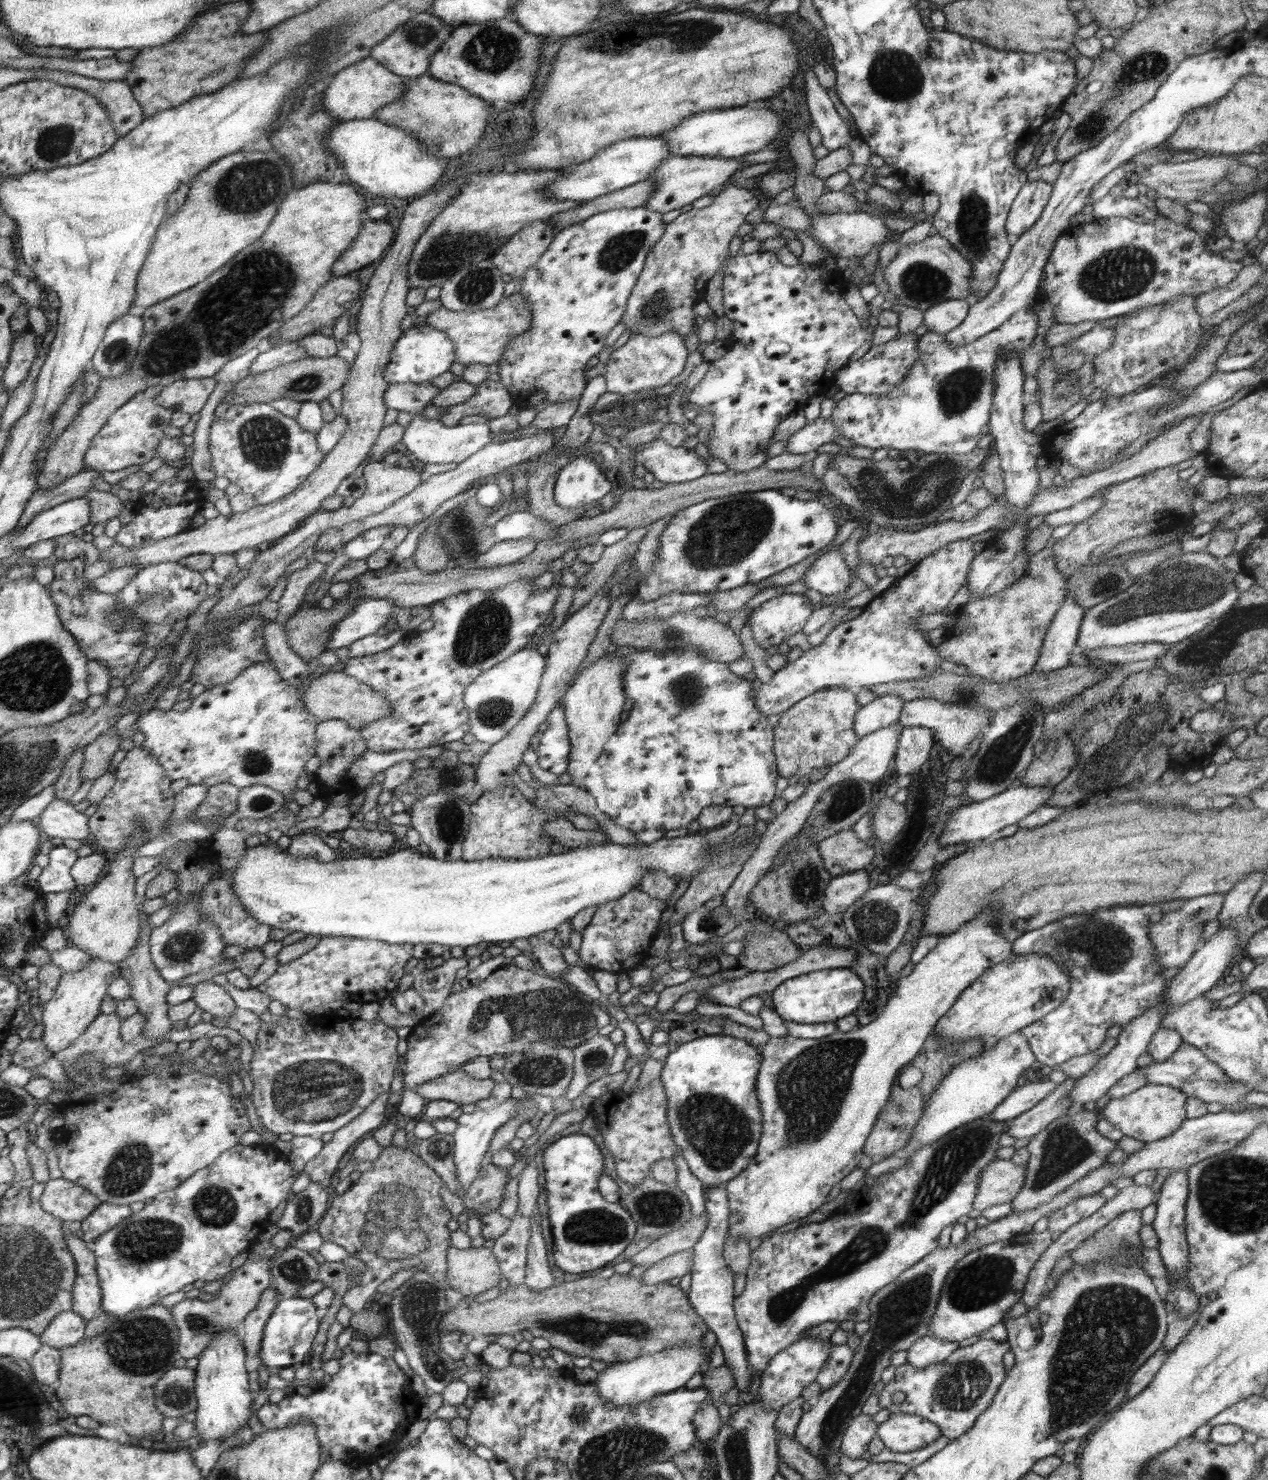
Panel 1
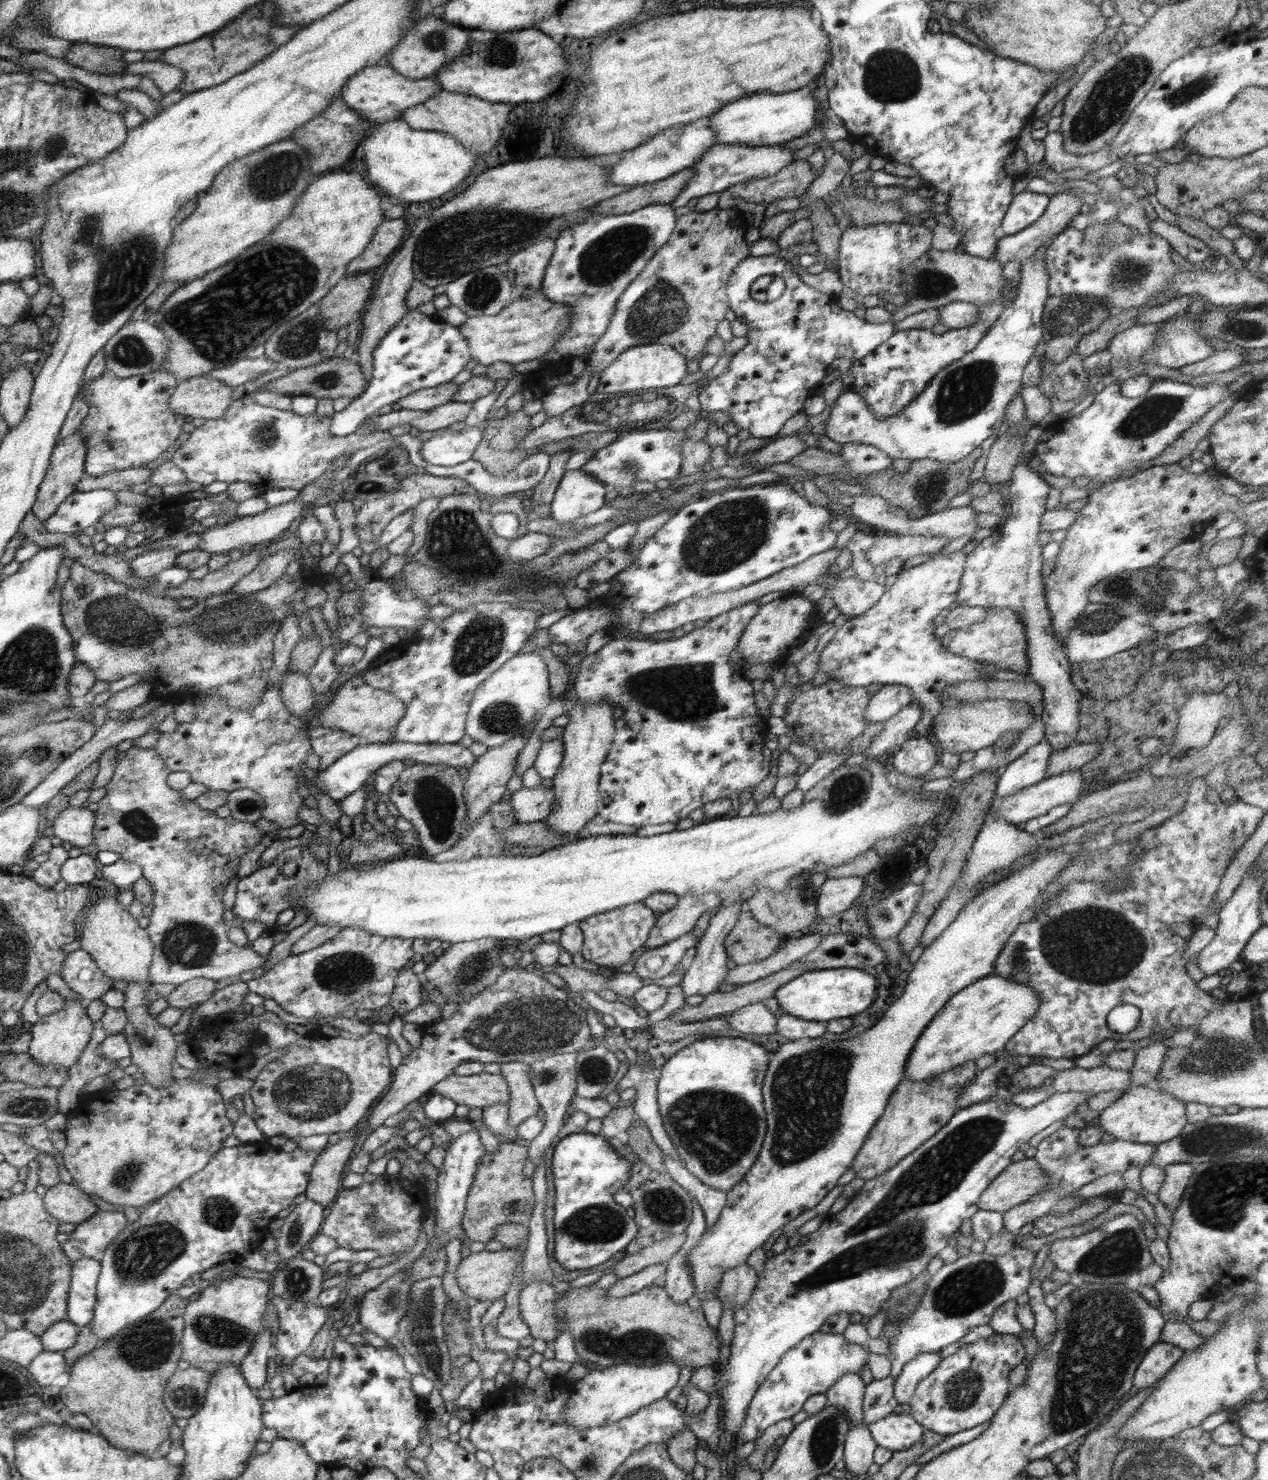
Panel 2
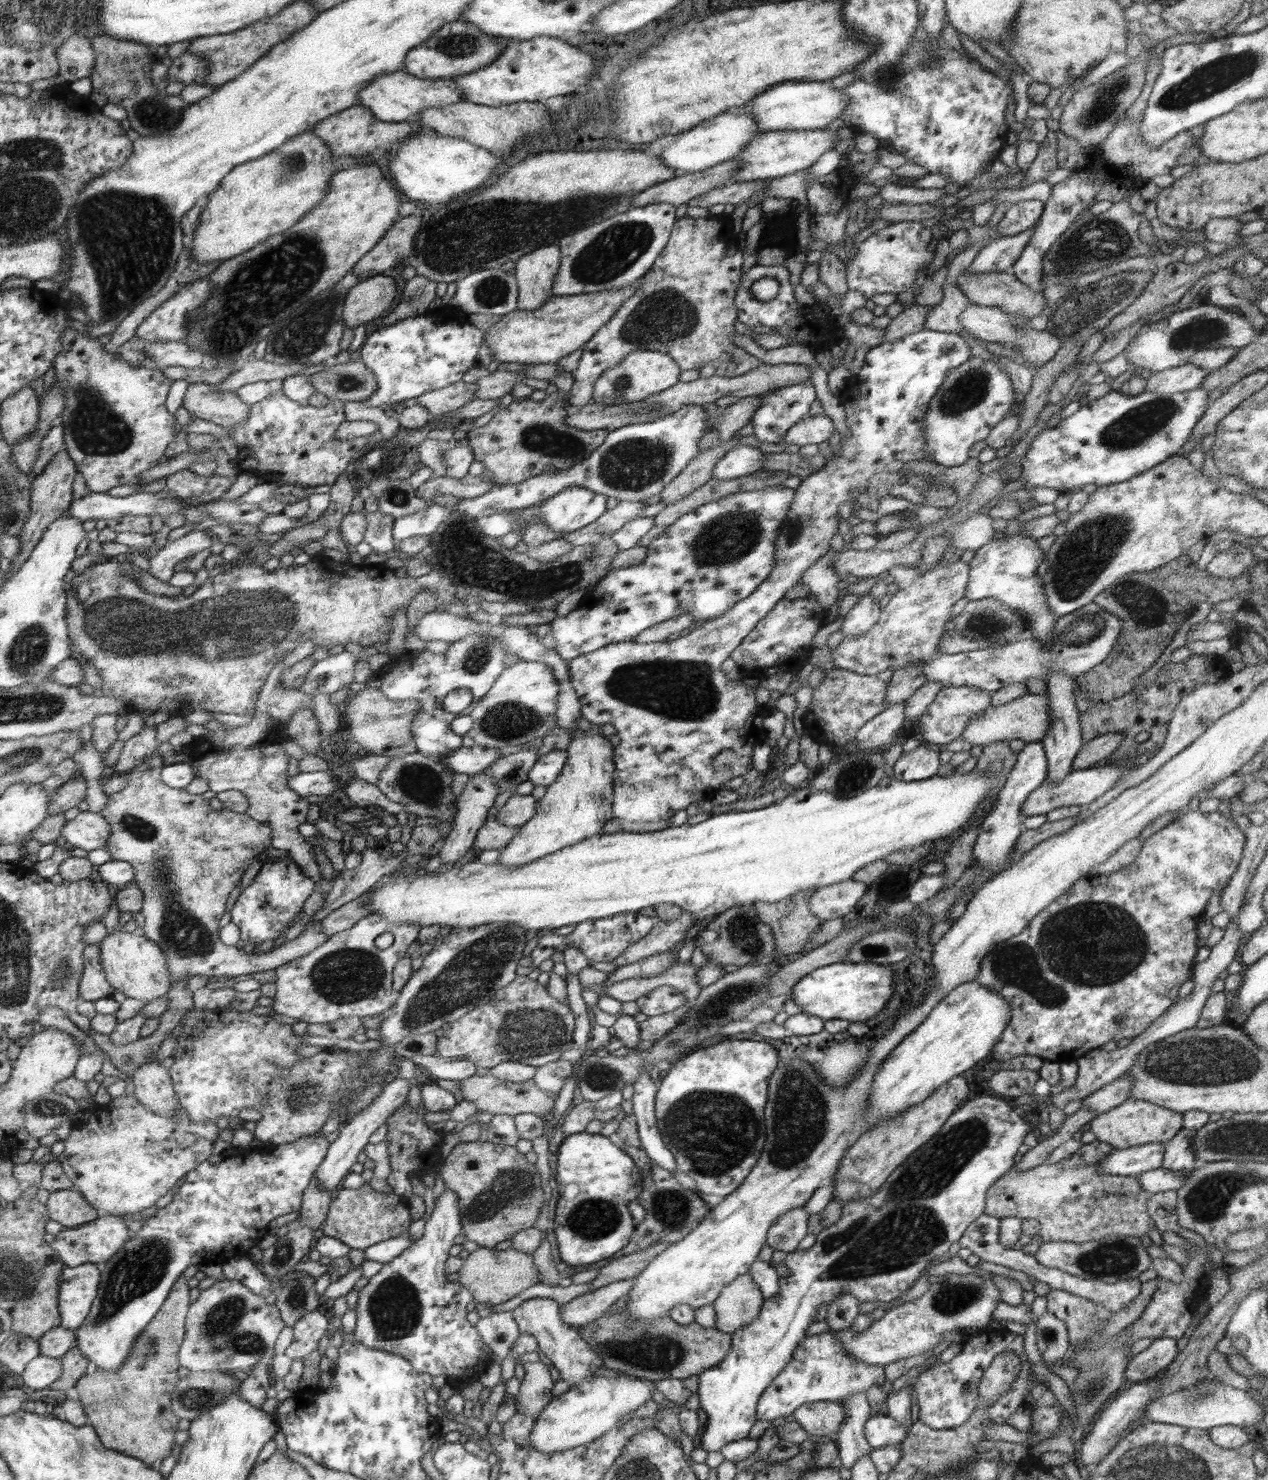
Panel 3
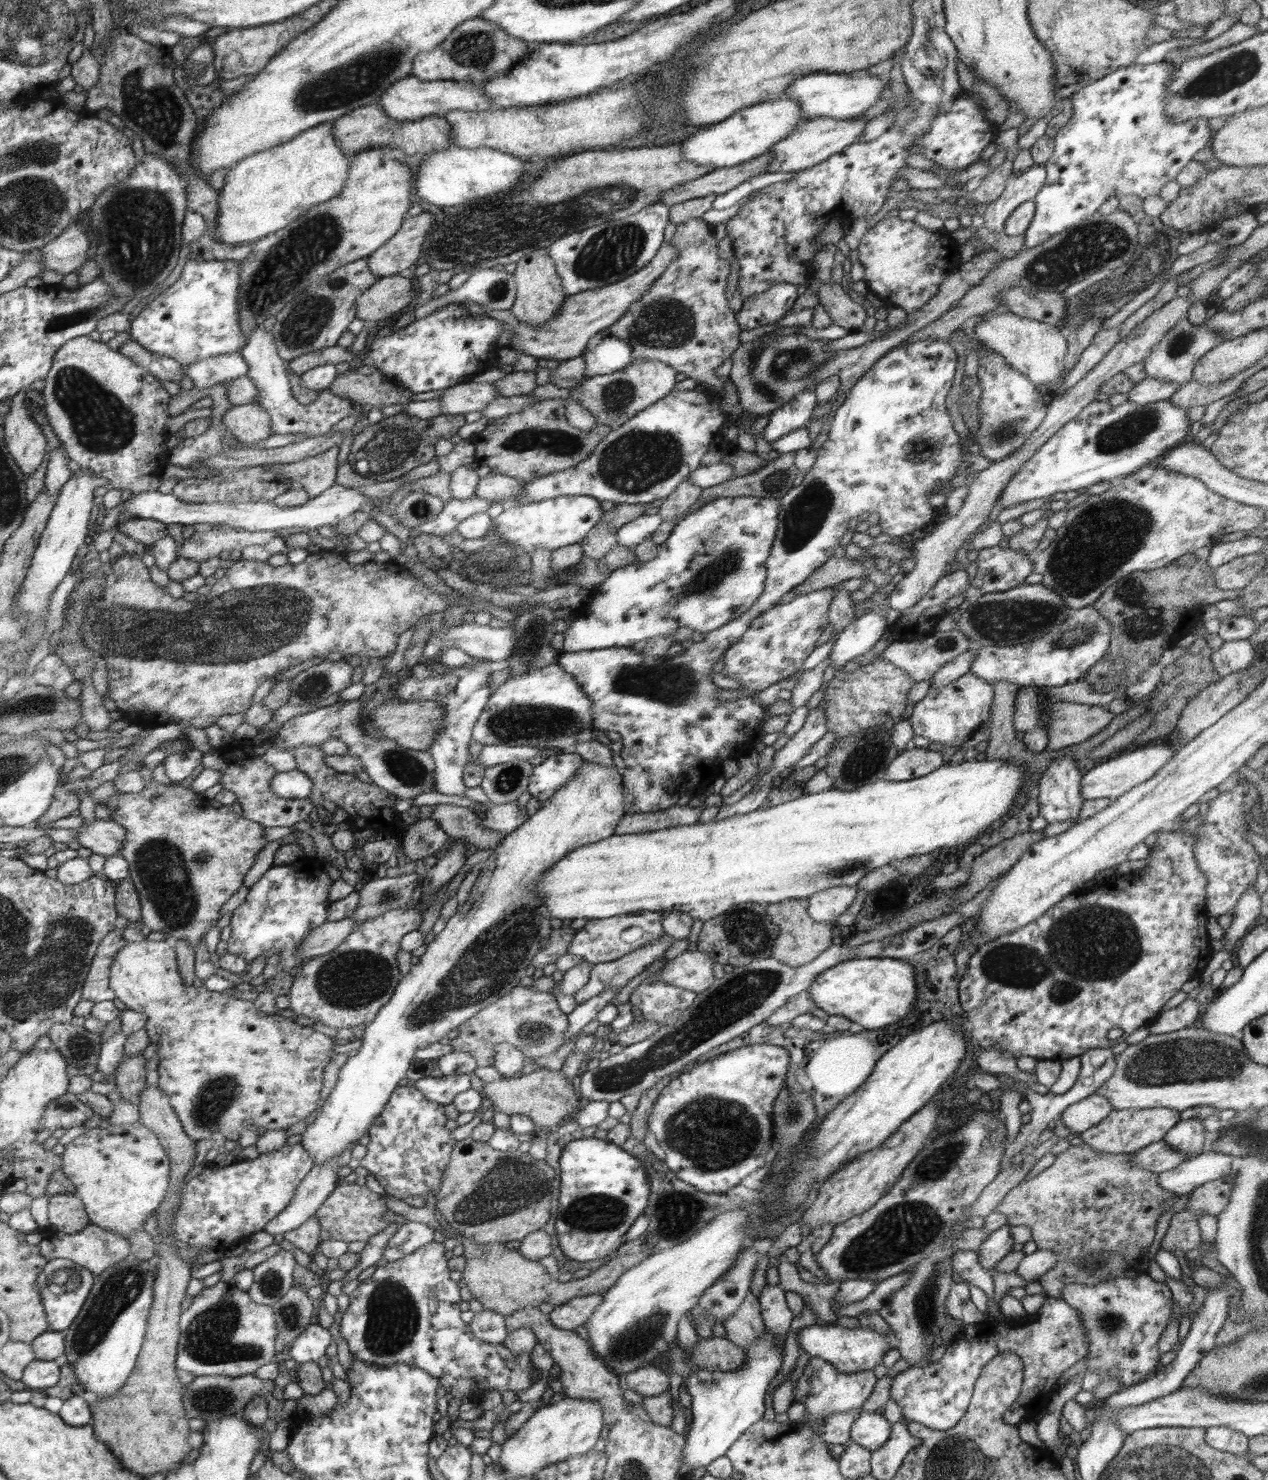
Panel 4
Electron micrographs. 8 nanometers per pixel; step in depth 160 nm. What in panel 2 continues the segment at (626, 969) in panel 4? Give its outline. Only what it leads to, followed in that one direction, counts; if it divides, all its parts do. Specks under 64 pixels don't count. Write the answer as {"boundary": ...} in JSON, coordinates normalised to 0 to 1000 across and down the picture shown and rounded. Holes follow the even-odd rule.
{"boundary":[[[562,603],[556,605],[541,604],[535,607],[533,612],[518,620],[517,626],[513,630],[509,641],[516,641],[527,639],[528,636],[544,630],[549,623],[558,615],[568,612],[569,609]]]}

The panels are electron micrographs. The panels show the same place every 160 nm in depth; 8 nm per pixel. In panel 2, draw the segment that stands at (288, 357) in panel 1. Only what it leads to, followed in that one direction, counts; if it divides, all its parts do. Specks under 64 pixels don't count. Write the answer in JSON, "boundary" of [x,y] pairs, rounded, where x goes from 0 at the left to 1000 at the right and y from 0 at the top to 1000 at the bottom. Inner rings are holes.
{"boundary":[[[208,241],[203,243],[194,241],[182,245],[178,249],[171,249],[169,251],[166,251],[162,254],[186,262],[186,261],[200,257],[200,255],[203,255],[203,254],[207,254],[207,253],[215,251],[218,249],[221,249],[219,245],[216,245]]]}

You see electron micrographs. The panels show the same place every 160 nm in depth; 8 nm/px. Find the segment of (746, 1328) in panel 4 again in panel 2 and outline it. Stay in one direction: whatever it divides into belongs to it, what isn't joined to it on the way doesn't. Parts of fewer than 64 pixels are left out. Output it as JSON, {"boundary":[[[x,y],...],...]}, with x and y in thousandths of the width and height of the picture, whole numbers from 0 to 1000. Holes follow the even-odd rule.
{"boundary":[[[586,853],[573,858],[565,869],[565,878],[569,880],[576,880],[579,886],[587,882],[593,876],[599,862],[589,853]]]}

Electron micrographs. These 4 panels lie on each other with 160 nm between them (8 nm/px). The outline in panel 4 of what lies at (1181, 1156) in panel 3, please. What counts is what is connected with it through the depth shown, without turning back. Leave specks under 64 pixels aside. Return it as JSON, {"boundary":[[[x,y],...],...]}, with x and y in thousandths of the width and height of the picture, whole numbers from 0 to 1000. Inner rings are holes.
{"boundary":[[[931,756],[926,762],[918,768],[917,771],[921,772],[927,778],[932,778],[937,782],[948,779],[949,773],[953,766],[945,756]]]}

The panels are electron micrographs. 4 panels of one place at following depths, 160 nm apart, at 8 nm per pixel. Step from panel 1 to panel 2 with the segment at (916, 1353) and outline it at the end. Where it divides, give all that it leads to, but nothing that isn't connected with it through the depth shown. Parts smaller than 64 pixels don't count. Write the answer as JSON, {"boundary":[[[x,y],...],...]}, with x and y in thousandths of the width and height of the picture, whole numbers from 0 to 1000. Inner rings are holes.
{"boundary":[[[741,913],[729,914],[711,924],[711,928],[706,931],[704,940],[709,950],[716,948],[724,934],[735,928],[743,918]]]}

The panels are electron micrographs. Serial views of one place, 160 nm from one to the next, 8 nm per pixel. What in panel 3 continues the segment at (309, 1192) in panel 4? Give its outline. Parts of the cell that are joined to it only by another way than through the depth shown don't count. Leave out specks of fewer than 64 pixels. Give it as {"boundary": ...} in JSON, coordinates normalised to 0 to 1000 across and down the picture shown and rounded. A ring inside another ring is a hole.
{"boundary":[[[328,720],[326,729],[320,730],[312,727],[312,730],[309,730],[308,732],[304,732],[303,736],[297,741],[297,743],[295,743],[293,746],[291,746],[287,751],[282,753],[281,755],[278,755],[274,759],[267,763],[268,766],[267,766],[267,769],[259,773],[259,777],[256,781],[256,784],[253,788],[250,789],[250,792],[248,794],[250,800],[252,800],[253,803],[256,803],[260,807],[264,807],[264,805],[269,803],[269,799],[271,797],[271,795],[277,793],[276,791],[278,791],[278,788],[282,785],[281,782],[288,776],[292,767],[297,765],[297,764],[301,761],[301,759],[303,759],[308,753],[311,753],[311,751],[315,750],[316,747],[323,743],[323,734],[324,732],[333,733],[339,730],[341,730],[341,726],[338,723],[331,721],[331,720]]]}

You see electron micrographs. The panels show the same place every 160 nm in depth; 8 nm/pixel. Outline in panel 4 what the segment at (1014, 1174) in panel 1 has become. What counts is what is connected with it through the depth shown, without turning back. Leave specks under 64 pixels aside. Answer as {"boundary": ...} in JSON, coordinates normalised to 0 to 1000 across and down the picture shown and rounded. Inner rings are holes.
{"boundary":[[[844,774],[823,792],[812,797],[806,797],[804,800],[797,803],[784,819],[794,822],[797,828],[810,828],[813,830],[814,836],[818,841],[818,845],[830,845],[834,852],[820,864],[826,876],[837,877],[837,872],[840,868],[866,868],[870,866],[868,861],[859,857],[849,855],[853,849],[859,846],[871,845],[872,846],[884,846],[889,853],[889,860],[894,861],[898,857],[897,854],[901,845],[909,841],[911,834],[912,826],[916,820],[916,814],[922,809],[927,809],[925,805],[917,803],[913,799],[912,793],[895,787],[894,781],[890,780],[872,780],[864,778],[860,774]]]}

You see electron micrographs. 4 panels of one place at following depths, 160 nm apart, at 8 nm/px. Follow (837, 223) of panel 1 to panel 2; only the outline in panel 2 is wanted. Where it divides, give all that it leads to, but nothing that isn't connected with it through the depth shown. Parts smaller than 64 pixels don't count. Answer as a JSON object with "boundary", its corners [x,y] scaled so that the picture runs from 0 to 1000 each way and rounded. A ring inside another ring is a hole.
{"boundary":[[[694,151],[669,153],[663,158],[661,167],[661,186],[665,193],[674,196],[677,202],[686,199],[707,197],[712,191],[715,180],[727,172],[733,170],[736,155],[727,152],[716,151]]]}

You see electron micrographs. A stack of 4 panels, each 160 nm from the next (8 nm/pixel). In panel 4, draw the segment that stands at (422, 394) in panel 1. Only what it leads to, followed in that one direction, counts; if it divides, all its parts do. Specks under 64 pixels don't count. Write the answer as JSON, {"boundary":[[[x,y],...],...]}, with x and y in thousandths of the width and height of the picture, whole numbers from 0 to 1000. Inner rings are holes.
{"boundary":[[[371,257],[354,261],[345,269],[349,272],[350,280],[367,280],[369,278],[380,278],[393,267],[391,260]]]}

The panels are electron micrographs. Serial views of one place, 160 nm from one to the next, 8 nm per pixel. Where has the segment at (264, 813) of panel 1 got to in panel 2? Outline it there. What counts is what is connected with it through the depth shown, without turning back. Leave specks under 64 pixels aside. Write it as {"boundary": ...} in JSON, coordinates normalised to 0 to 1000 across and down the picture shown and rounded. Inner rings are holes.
{"boundary":[[[188,532],[179,536],[179,544],[183,553],[200,556],[207,553],[209,539],[205,536],[197,532]]]}

